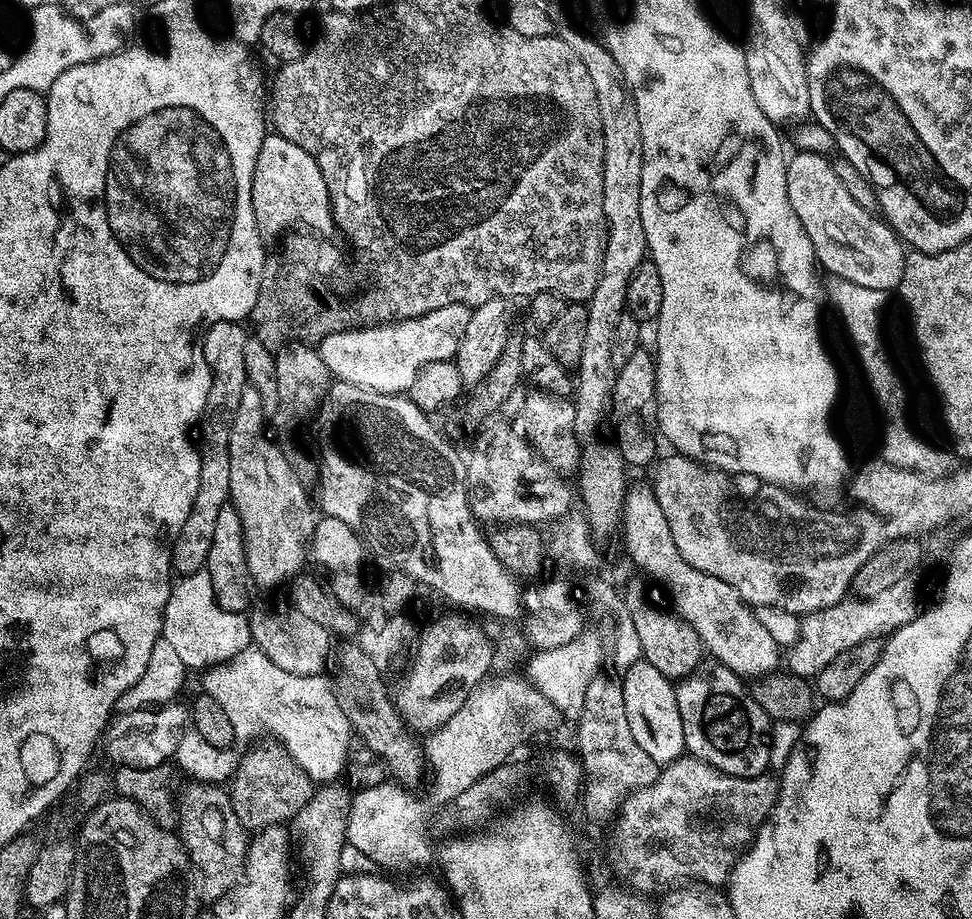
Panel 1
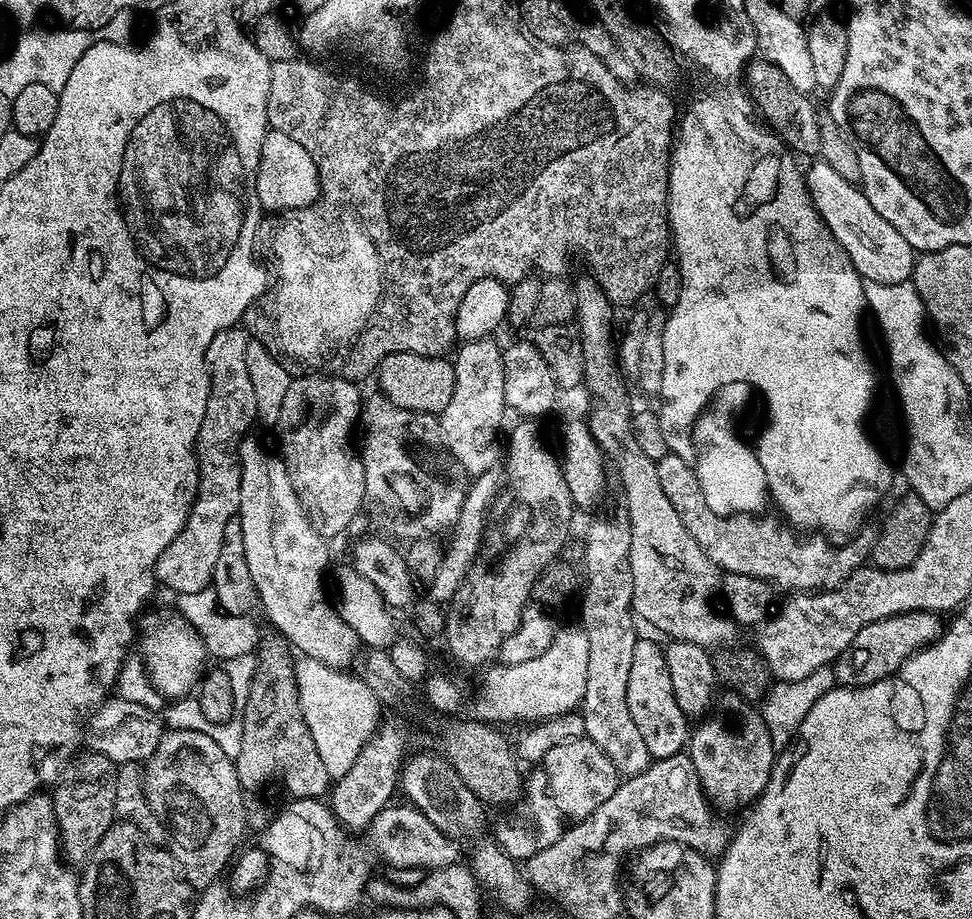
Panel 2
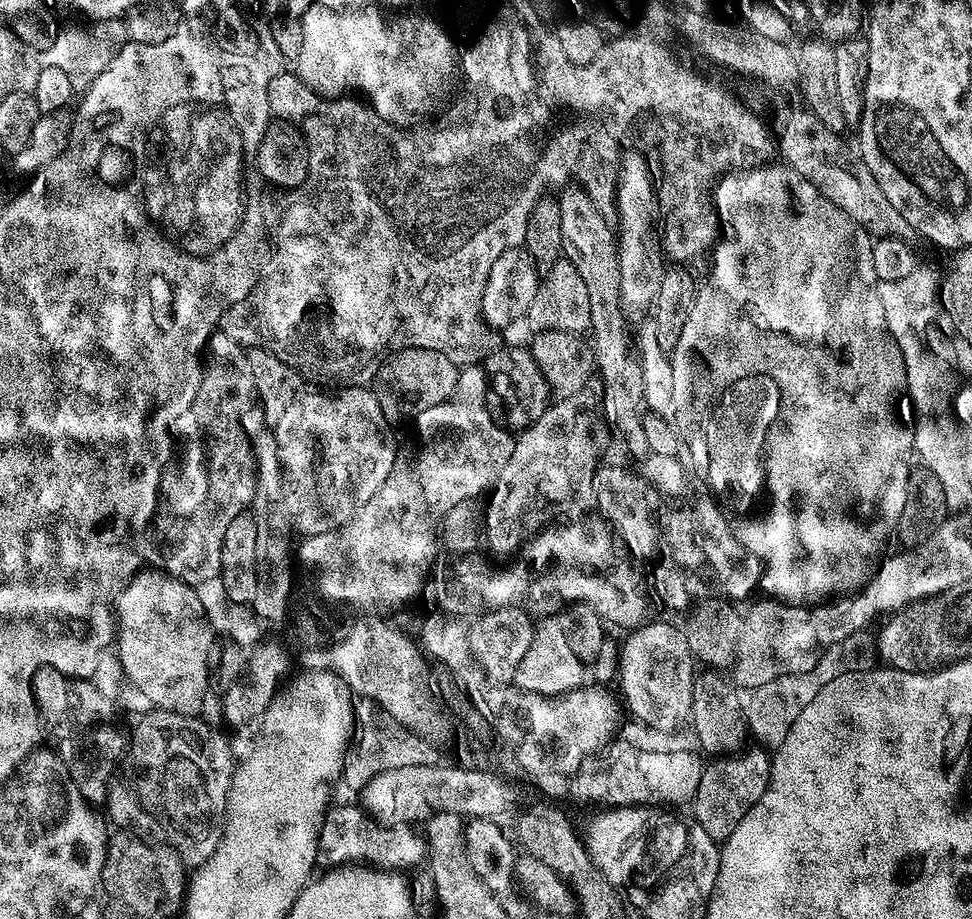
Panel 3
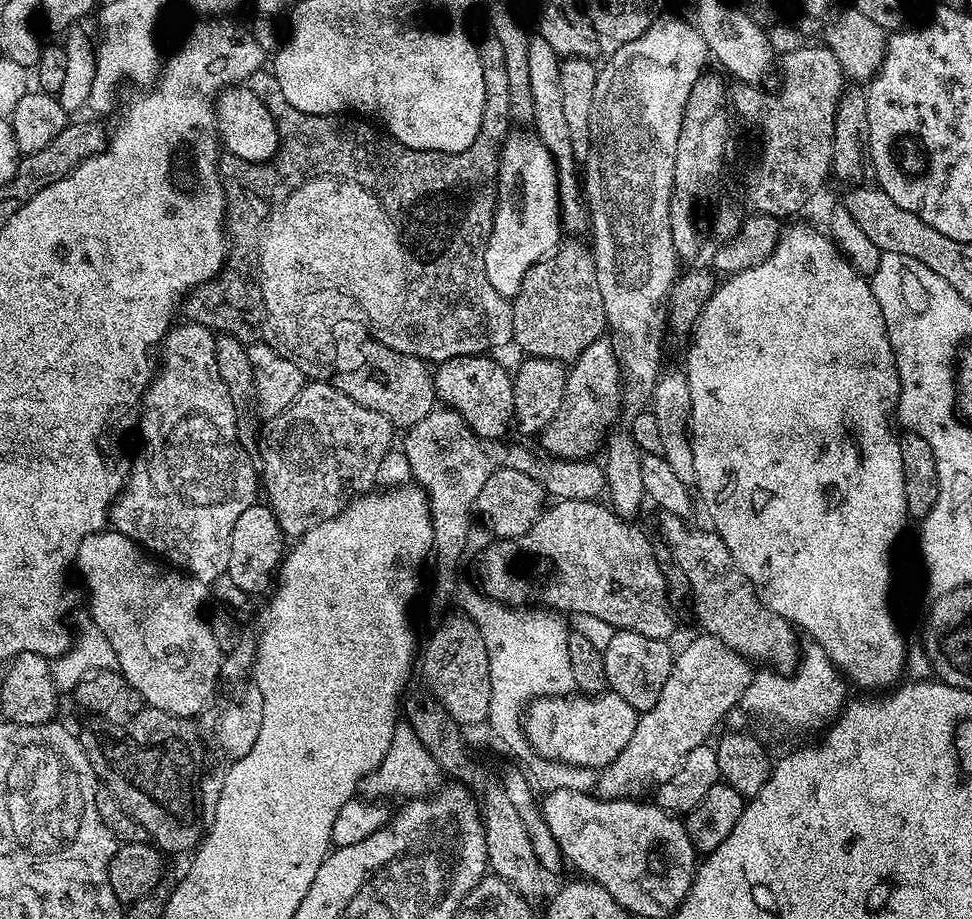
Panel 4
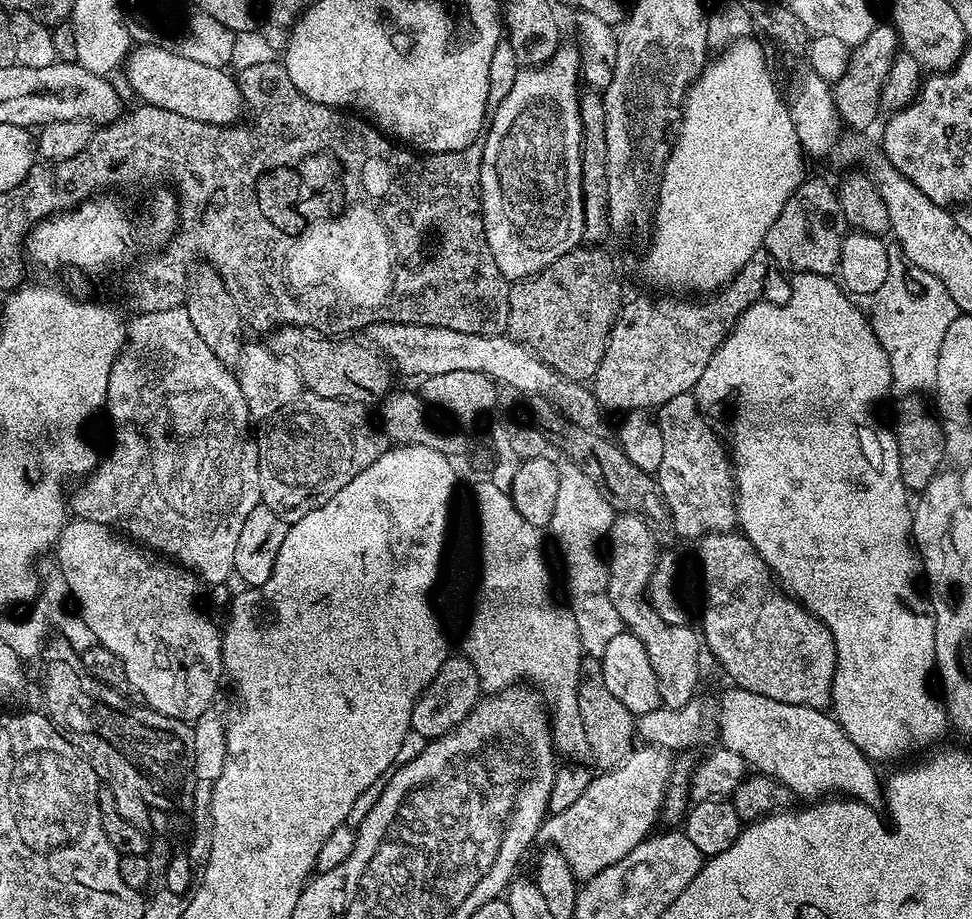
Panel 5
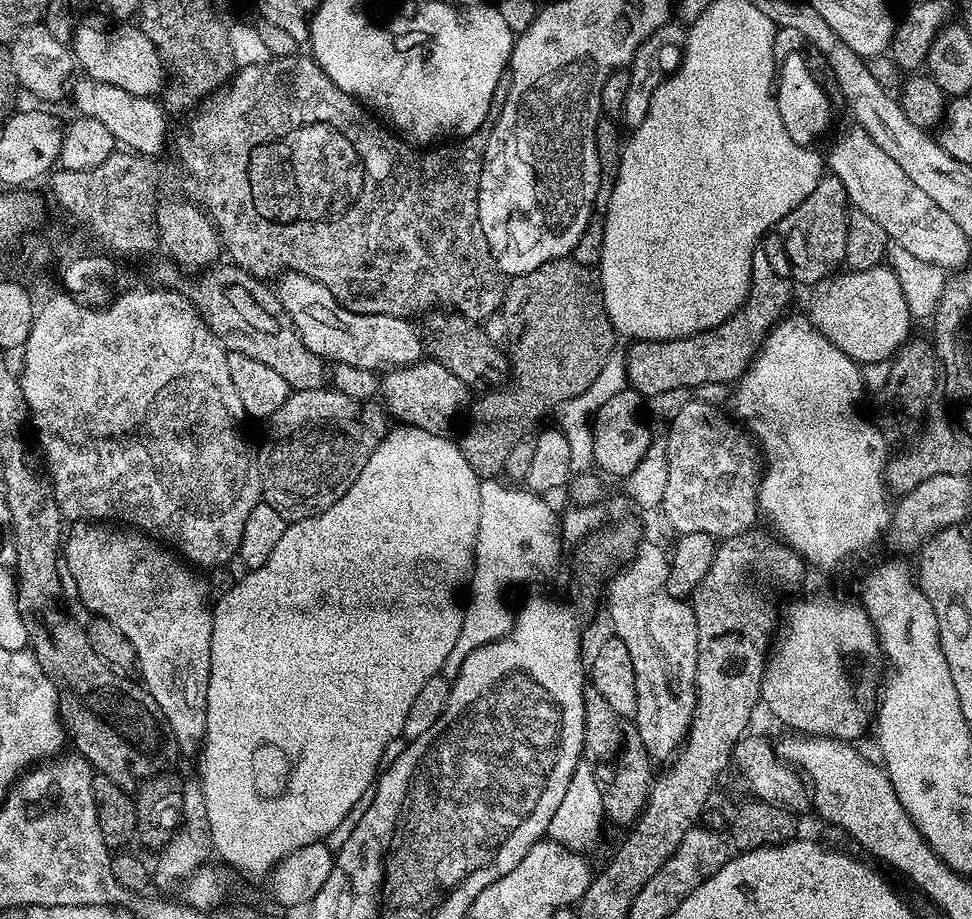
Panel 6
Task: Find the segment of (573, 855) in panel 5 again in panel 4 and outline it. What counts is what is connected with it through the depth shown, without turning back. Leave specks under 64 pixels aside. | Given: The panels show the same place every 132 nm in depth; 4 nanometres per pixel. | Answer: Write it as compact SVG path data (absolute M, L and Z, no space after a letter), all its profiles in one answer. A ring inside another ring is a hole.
M699 634L684 649L675 653L672 662L672 673L666 678L666 686L662 686L662 694L658 694L658 702L649 712L643 713L634 726L634 734L630 742L606 767L599 769L595 791L605 800L623 800L636 798L649 788L655 789L664 784L683 766L686 754L694 750L694 746L702 746L713 739L712 731L724 720L724 715L739 705L746 688L750 686L754 668L743 656L730 650L719 640L707 634Z

